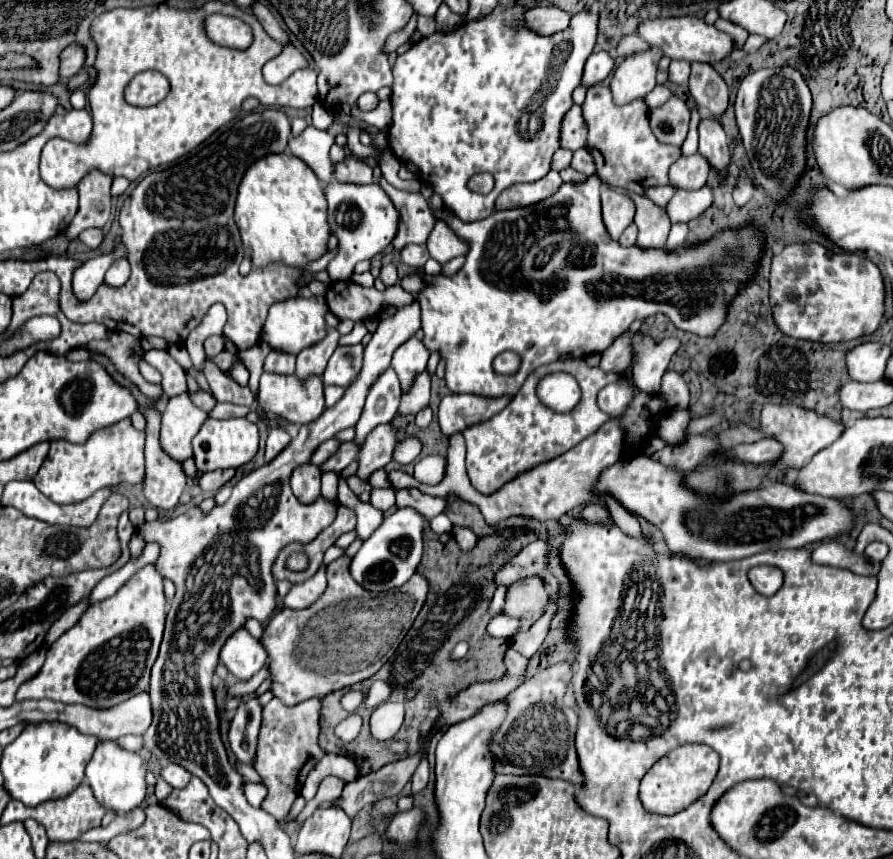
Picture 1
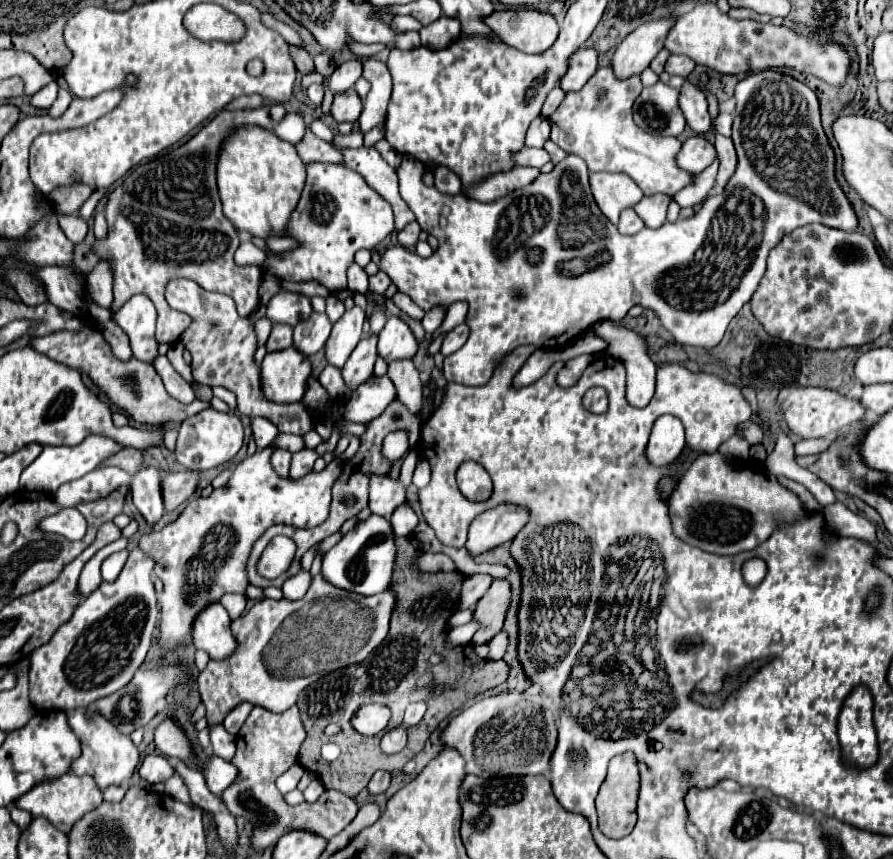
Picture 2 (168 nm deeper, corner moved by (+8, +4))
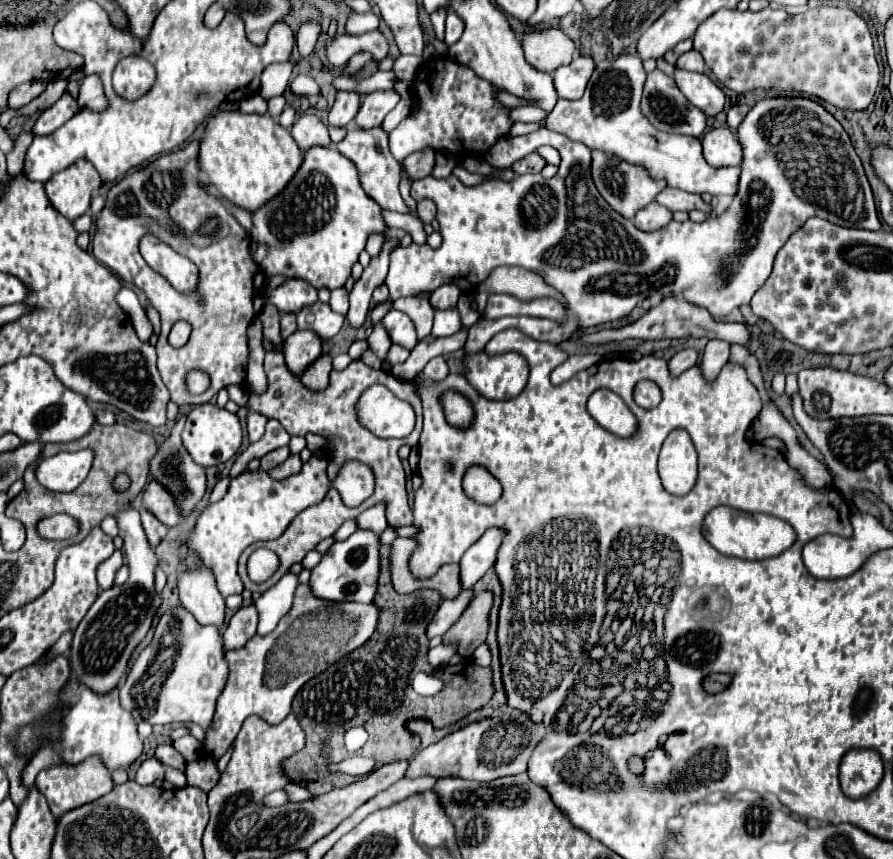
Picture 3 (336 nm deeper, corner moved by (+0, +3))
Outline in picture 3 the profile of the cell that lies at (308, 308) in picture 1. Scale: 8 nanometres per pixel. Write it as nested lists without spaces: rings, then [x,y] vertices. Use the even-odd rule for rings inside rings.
[[[287,280],[267,294],[267,302],[271,302],[281,314],[297,314],[301,308],[317,302],[317,290],[305,284],[305,280]]]

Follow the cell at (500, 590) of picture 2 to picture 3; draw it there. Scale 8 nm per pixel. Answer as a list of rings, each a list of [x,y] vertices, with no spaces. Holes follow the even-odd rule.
[[[479,592],[463,616],[451,626],[451,630],[443,636],[443,642],[459,642],[459,656],[473,656],[477,646],[481,646],[487,638],[489,630],[489,612],[493,608],[493,594]]]

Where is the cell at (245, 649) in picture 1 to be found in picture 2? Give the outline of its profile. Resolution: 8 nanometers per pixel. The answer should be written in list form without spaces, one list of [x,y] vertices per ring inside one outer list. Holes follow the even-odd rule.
[[[209,603],[195,619],[191,627],[193,645],[211,655],[211,659],[223,659],[237,647],[231,635],[231,619],[221,603]]]

